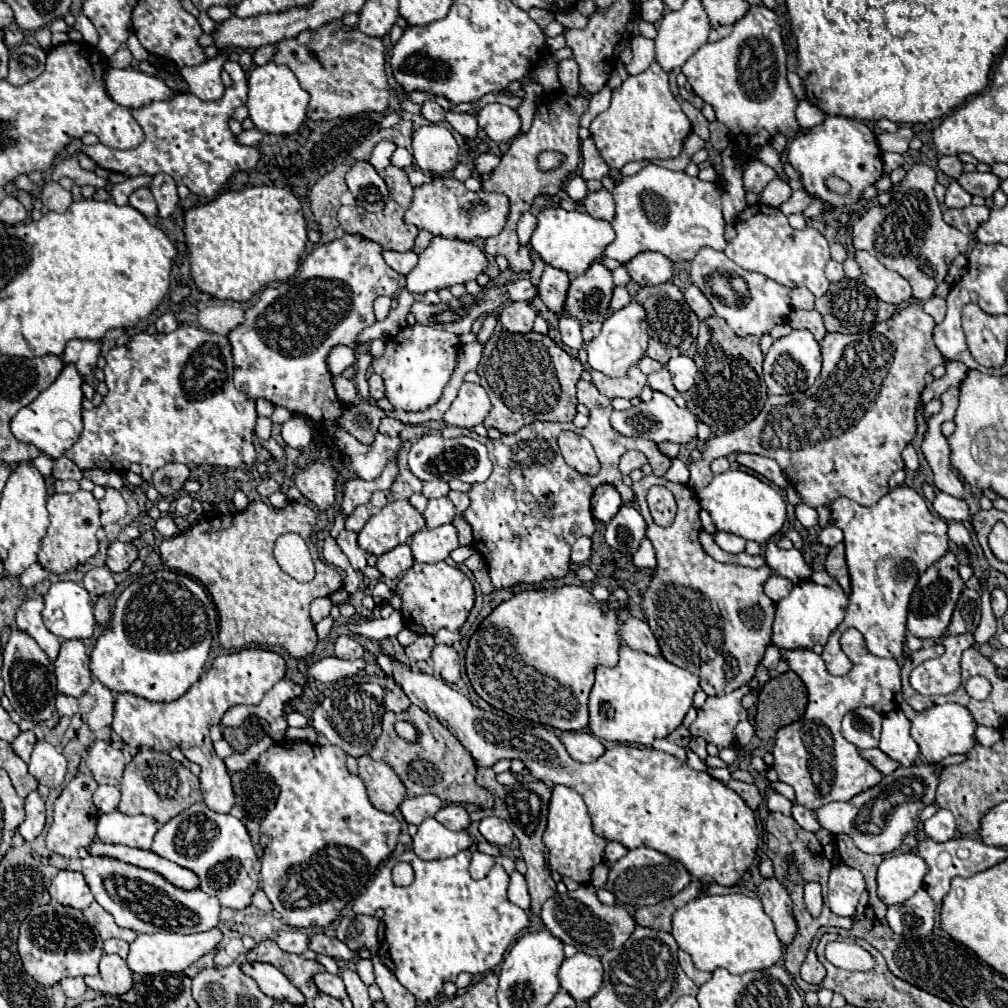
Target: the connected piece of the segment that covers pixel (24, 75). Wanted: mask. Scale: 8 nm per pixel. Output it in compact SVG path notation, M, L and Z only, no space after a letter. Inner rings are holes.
M18 44L10 50L10 74L8 74L8 82L14 86L22 86L30 80L34 80L36 76L42 74L42 66L44 66L46 54L40 46L32 46L32 44Z

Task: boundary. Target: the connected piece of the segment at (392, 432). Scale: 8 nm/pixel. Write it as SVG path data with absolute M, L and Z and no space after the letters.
M384 418L382 422L380 422L380 432L382 434L388 434L388 436L396 436L396 434L400 434L404 430L404 424L400 420L396 420L396 418Z

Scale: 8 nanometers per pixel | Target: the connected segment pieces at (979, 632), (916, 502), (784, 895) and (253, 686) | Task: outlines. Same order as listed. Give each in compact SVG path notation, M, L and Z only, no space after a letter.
M982 588L982 620L974 632L976 646L982 646L984 642L988 642L994 632L996 632L996 618L992 616L992 610L990 610L990 592Z
M908 486L890 490L874 506L862 506L854 500L838 498L830 504L830 510L836 526L844 532L852 594L846 618L832 632L822 658L830 674L842 676L852 668L852 660L840 646L840 636L848 628L862 632L866 650L874 656L898 658L902 654L910 594L920 574L948 552L948 522L928 508L922 494Z
M766 878L758 884L758 898L764 904L764 912L772 918L776 934L784 944L790 944L796 934L796 922L792 916L792 900L778 878Z
M244 648L228 656L218 656L214 664L200 676L196 684L190 686L190 690L174 700L174 702L150 702L146 698L134 696L134 694L120 694L116 700L116 710L114 710L114 722L112 730L122 738L132 748L150 748L156 751L169 752L173 748L182 750L182 754L190 760L202 766L200 772L200 790L204 794L204 802L208 804L210 810L214 812L230 812L234 806L234 792L230 784L230 774L224 766L224 762L214 754L212 740L210 740L210 726L220 724L222 716L236 704L258 704L272 686L286 676L286 660L272 650L264 648Z

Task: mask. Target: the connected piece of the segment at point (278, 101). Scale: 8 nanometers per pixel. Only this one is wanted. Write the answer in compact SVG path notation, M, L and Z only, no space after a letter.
M268 62L264 66L256 66L248 74L248 110L250 118L260 132L270 134L292 134L306 118L306 108L310 102L310 94L298 84L298 78L284 64Z

